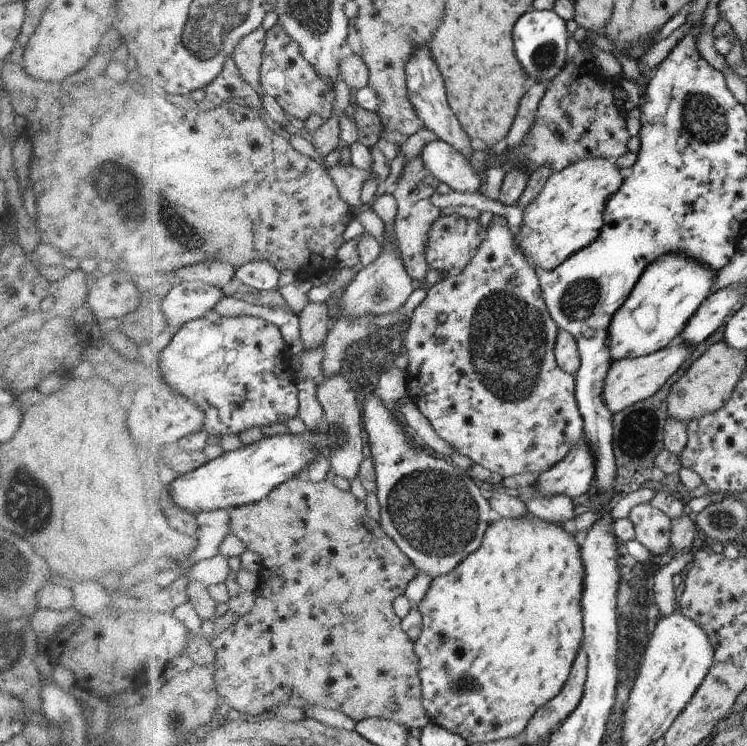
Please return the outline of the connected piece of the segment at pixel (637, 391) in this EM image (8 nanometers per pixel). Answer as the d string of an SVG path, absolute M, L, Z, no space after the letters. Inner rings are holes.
M684 342L671 348L660 349L658 352L638 357L635 359L622 359L614 361L610 365L606 375L602 398L606 406L614 412L620 412L631 404L644 402L648 396L652 396L656 390L664 386L664 382L678 372L678 368L690 356L691 348Z

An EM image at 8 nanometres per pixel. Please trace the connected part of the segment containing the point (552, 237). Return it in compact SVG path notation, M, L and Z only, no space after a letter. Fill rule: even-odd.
M590 157L567 166L563 171L553 172L546 181L542 192L523 209L522 231L514 234L519 250L528 258L534 268L551 271L559 267L565 259L570 258L575 252L582 250L599 238L599 232L605 223L603 215L607 203L622 184L622 176L620 176L618 168L610 162L610 159L602 157L597 159Z

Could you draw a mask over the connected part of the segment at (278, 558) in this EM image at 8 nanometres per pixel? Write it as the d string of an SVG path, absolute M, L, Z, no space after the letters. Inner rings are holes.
M292 478L287 483L282 483L264 500L233 508L230 512L230 518L232 518L230 533L239 536L246 542L248 548L260 553L264 562L260 572L261 584L254 610L249 615L239 617L237 623L213 638L218 656L216 660L216 686L220 689L220 696L225 701L225 707L257 716L266 711L273 714L276 707L282 707L284 704L294 707L300 706L306 711L316 705L324 705L329 709L341 710L357 723L370 717L380 717L396 721L396 724L411 729L424 728L431 722L421 699L422 681L419 677L419 656L414 654L415 646L412 646L408 636L402 632L402 628L400 628L401 618L396 616L395 609L396 599L405 594L407 584L418 572L409 558L398 548L396 541L377 526L367 501L360 500L350 490L338 488L330 479L316 482Z

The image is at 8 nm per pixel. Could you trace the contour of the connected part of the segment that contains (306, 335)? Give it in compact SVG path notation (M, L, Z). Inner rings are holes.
M310 302L299 314L301 318L304 351L324 345L331 331L332 311L327 303Z

